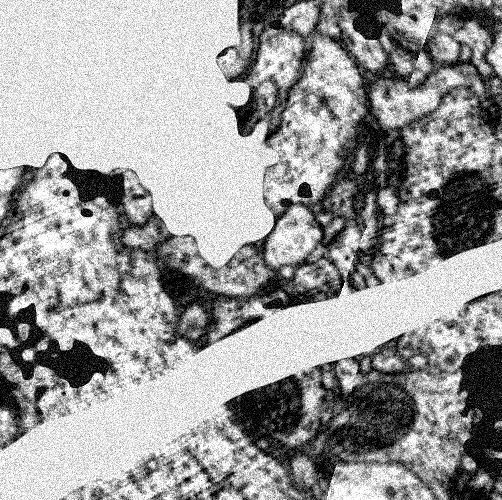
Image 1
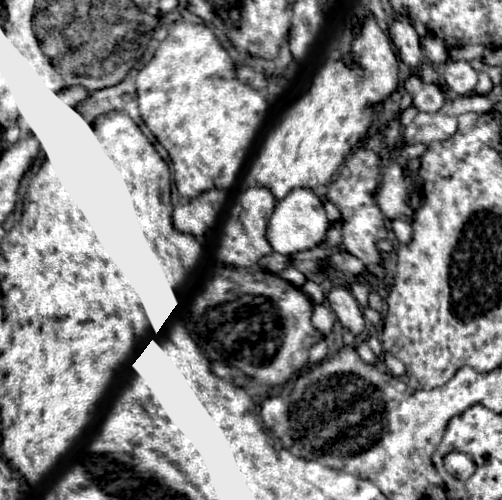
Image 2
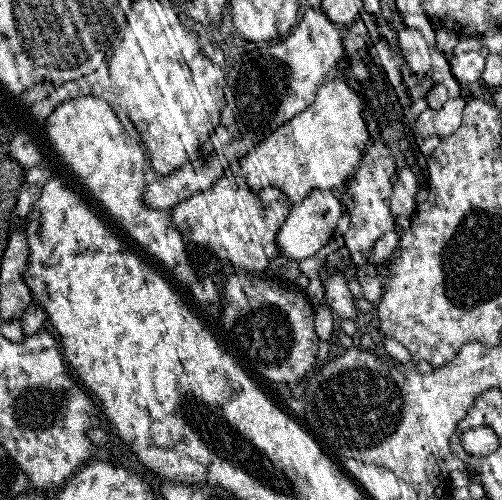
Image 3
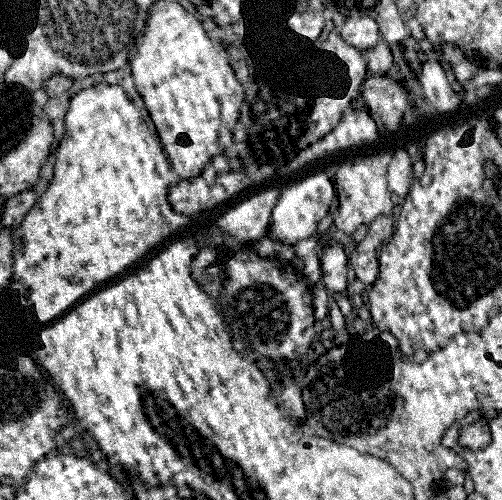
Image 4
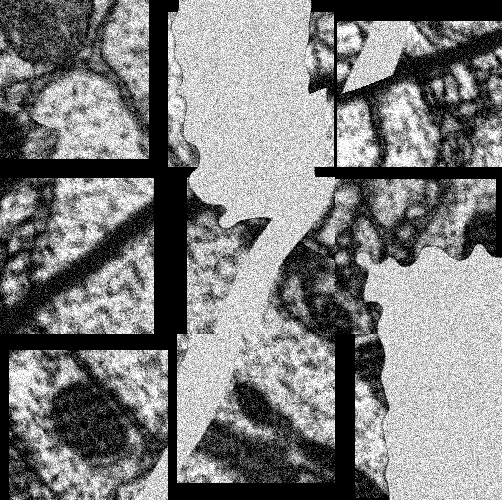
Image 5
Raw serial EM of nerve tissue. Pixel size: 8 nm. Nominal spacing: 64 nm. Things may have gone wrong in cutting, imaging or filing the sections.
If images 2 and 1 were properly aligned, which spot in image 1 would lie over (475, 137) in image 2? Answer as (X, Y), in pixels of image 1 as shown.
(456, 110)

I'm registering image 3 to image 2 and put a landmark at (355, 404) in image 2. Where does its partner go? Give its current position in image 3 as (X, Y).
(368, 397)

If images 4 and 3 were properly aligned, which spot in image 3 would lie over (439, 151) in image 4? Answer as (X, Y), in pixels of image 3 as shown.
(447, 173)

